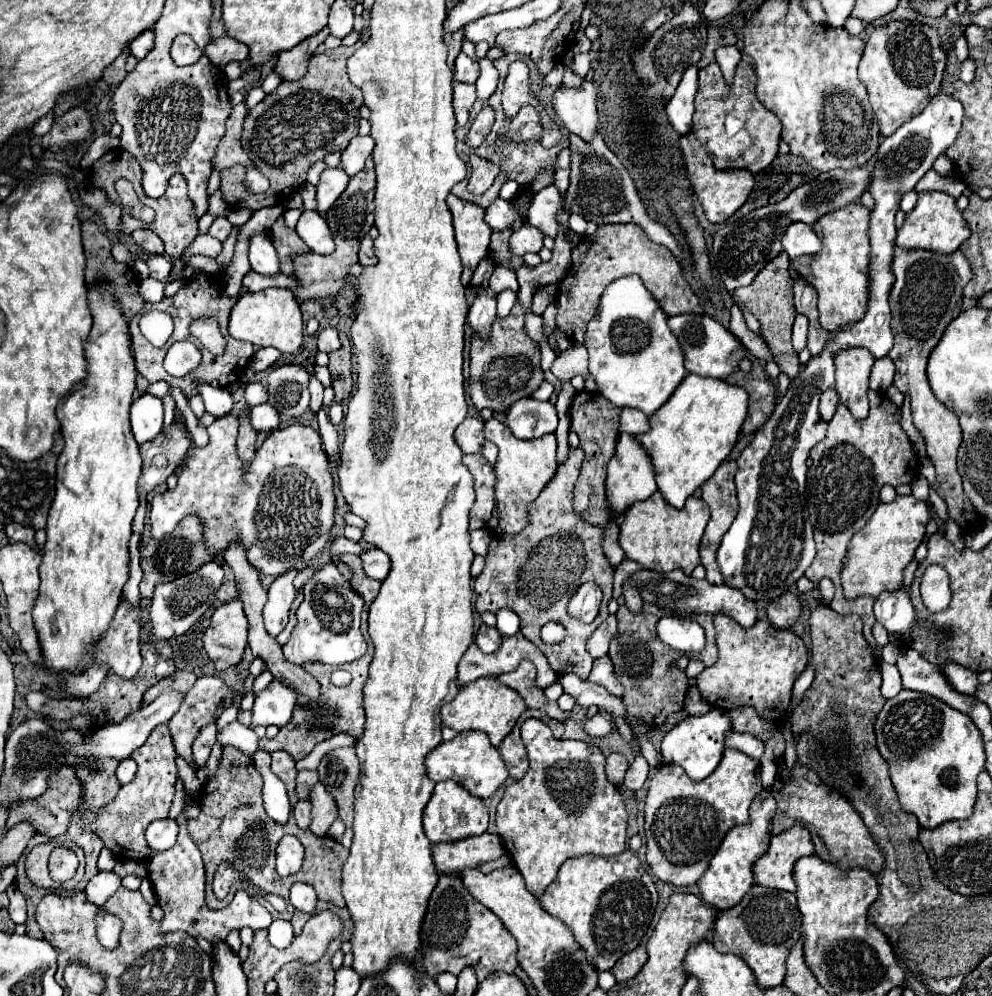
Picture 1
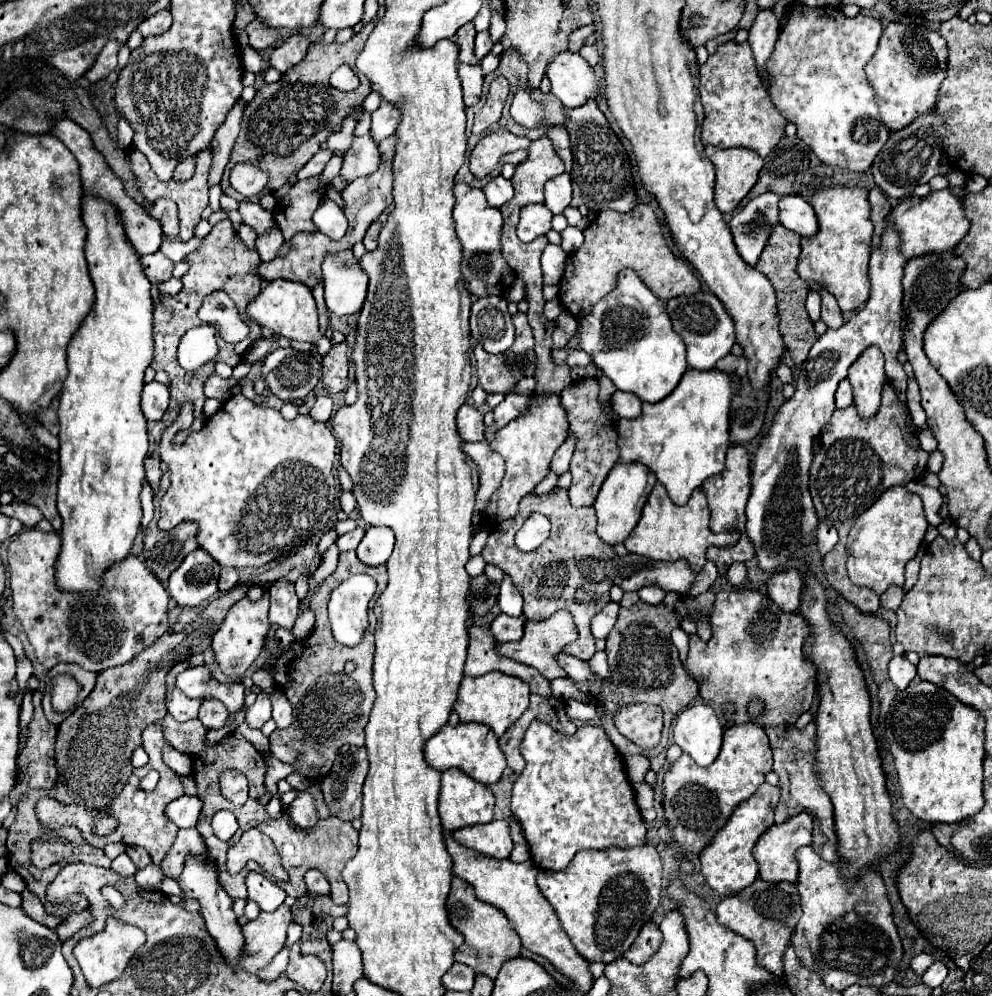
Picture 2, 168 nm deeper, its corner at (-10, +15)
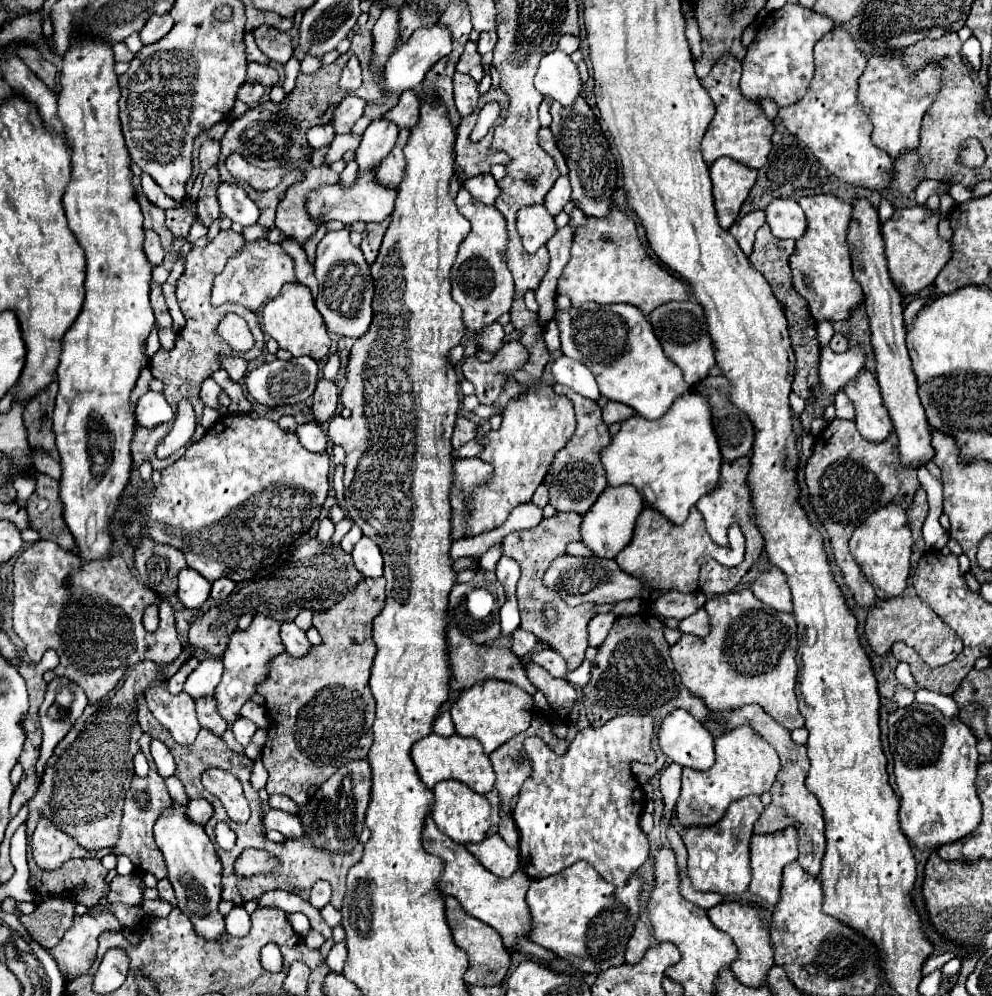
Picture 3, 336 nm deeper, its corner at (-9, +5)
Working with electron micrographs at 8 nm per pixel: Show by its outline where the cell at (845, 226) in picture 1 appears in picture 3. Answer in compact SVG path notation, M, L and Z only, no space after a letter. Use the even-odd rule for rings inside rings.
M832 194L806 196L800 198L798 204L806 214L808 226L806 234L796 240L796 250L790 256L794 288L808 300L810 312L816 318L816 322L824 320L842 322L850 316L850 308L858 306L864 298L858 282L852 276L850 250L846 246L846 232L852 218L852 204Z

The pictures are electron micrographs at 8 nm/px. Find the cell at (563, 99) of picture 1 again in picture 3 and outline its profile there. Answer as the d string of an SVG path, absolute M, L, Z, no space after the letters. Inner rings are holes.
M554 50L546 54L536 72L536 88L548 98L560 102L562 106L572 106L574 98L580 96L582 84L576 64L568 54Z

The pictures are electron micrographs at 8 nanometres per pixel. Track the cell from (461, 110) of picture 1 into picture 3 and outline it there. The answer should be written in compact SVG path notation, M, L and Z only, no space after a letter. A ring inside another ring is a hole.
M456 72L452 76L452 82L454 82L454 104L460 116L472 114L478 104L478 84L462 72Z

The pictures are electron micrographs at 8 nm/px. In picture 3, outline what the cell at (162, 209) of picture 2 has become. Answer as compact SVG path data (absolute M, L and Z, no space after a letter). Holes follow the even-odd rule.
M186 192L186 198L182 204L184 204L182 208L166 210L166 226L172 230L172 234L176 238L186 238L192 222L196 220L194 218L196 208L194 208L194 200L190 198L190 192Z

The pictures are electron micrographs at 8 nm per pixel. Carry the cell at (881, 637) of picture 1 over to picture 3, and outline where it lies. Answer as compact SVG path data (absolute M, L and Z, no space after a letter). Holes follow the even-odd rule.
M900 662L898 668L896 668L896 680L898 680L900 686L916 692L916 684L914 684L914 678L912 678L912 674L910 674L910 666L906 666L904 662Z

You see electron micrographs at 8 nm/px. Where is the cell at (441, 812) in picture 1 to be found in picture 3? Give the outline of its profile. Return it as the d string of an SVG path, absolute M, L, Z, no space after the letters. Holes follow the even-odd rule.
M444 780L434 788L434 806L432 806L432 818L436 826L454 842L458 844L470 844L470 842L482 842L486 838L486 832L490 828L490 804L484 796L470 790L466 784L458 780Z

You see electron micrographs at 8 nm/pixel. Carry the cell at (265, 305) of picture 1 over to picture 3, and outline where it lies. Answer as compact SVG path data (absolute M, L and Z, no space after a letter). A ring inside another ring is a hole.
M298 282L284 284L280 294L264 306L262 318L264 318L262 330L270 338L274 338L280 344L280 348L288 350L292 356L310 356L314 360L322 360L328 356L330 336L328 336L328 330L322 322L320 312L314 306L314 298L310 294L310 288L306 288Z

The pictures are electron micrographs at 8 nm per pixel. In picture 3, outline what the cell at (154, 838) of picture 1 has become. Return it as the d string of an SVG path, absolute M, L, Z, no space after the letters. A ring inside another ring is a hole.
M190 800L188 802L188 818L198 824L206 824L214 814L214 808L208 800Z

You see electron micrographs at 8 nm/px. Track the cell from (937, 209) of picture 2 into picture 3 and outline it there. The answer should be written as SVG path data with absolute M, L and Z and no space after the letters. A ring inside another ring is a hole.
M916 206L896 210L894 216L882 224L882 238L886 244L884 254L890 268L890 278L896 284L898 292L904 296L916 296L924 288L932 286L952 256L950 242L938 236L938 218L940 214L930 214L922 206Z

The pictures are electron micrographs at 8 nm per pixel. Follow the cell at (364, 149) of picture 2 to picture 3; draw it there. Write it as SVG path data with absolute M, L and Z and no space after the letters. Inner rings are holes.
M378 120L370 124L356 150L356 160L360 164L360 170L366 170L368 166L370 168L380 166L380 162L386 158L386 154L394 146L396 138L398 138L398 126L394 122Z

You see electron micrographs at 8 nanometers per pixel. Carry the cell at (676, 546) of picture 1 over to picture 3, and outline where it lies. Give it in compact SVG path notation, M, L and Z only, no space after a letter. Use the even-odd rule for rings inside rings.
M644 508L640 512L634 536L630 544L614 558L616 564L626 572L634 574L642 582L642 600L652 600L652 590L658 590L662 594L666 592L696 592L698 588L698 570L702 562L708 558L724 564L724 566L738 566L744 560L745 538L738 524L733 524L728 529L728 546L718 546L712 542L704 528L704 520L696 508L690 510L688 520L682 526L676 526L668 522L662 514L654 512L652 508Z

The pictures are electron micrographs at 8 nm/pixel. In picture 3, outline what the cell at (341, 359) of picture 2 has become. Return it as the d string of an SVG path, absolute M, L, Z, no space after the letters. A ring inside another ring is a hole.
M322 378L314 392L314 404L312 404L314 420L318 424L330 420L336 412L336 406L338 406L338 386L332 380Z

